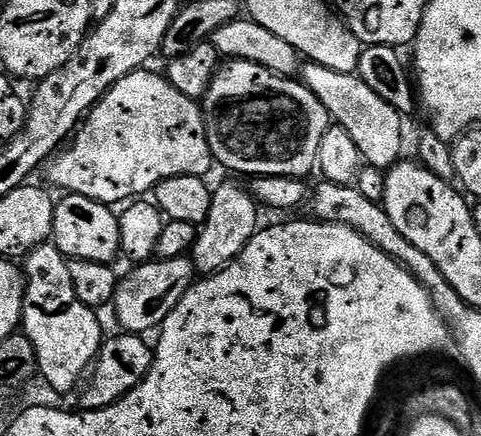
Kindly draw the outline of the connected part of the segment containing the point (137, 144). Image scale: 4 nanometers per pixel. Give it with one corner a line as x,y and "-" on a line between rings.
147,71
131,72
114,84
87,113
69,146
51,157
45,172
57,187
64,188
64,193
116,206
146,197
160,182
174,176
208,175
213,157
207,141
202,107
174,88
166,75
159,73
158,76

